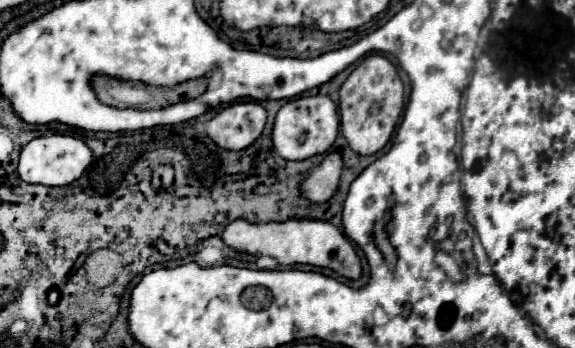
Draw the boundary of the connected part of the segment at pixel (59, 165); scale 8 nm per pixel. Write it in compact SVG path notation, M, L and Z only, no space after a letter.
M52 134L52 136L34 138L22 148L20 162L18 162L18 174L24 182L30 182L30 184L66 186L66 184L78 180L90 162L92 162L92 152L82 140L78 140L74 136Z

